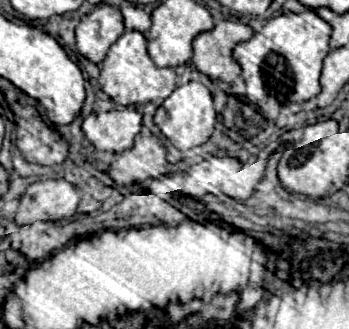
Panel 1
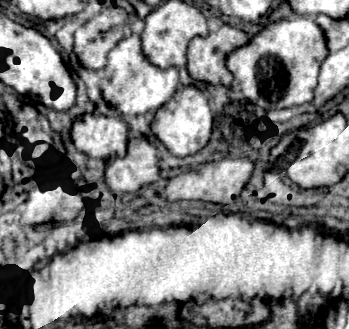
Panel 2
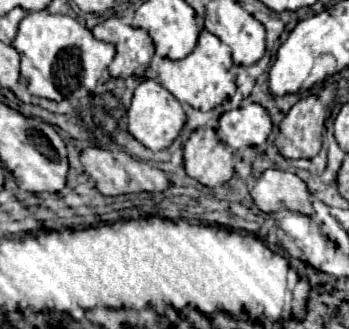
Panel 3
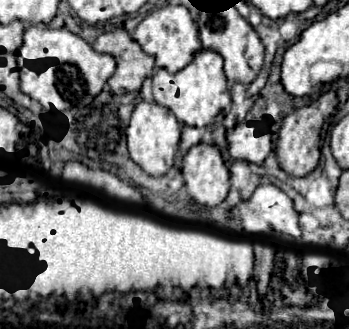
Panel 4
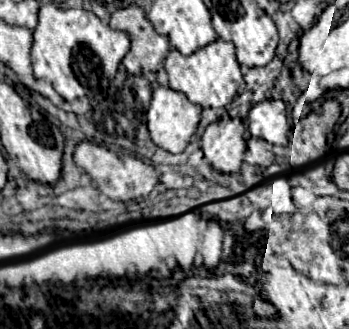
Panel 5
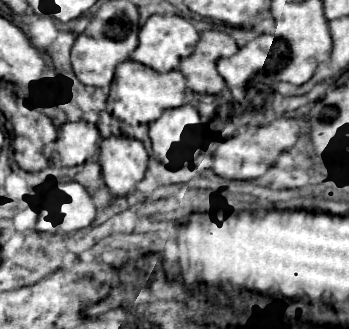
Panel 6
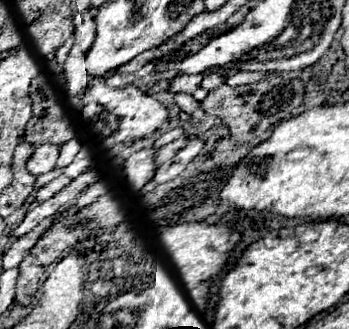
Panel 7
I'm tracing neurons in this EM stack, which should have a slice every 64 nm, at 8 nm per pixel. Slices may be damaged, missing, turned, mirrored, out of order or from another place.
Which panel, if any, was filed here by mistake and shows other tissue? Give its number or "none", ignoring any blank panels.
7

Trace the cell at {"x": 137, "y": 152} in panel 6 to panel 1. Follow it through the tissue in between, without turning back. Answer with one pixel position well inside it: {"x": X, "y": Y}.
{"x": 148, "y": 160}

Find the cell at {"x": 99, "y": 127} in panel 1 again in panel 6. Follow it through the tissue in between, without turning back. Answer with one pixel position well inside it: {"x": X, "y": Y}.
{"x": 77, "y": 143}

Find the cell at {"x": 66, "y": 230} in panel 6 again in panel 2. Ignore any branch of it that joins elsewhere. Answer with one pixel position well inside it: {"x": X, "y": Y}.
{"x": 56, "y": 201}

